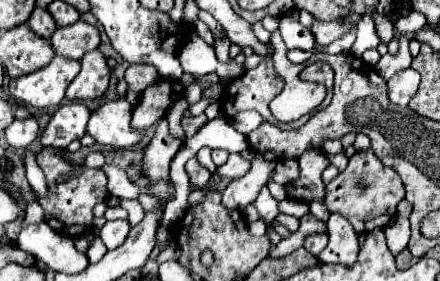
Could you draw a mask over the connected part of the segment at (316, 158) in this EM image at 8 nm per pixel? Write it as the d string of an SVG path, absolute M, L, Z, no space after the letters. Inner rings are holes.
M306 151L300 155L300 177L294 183L286 185L286 195L304 203L324 201L324 183L322 171L330 165L328 157L318 151Z

